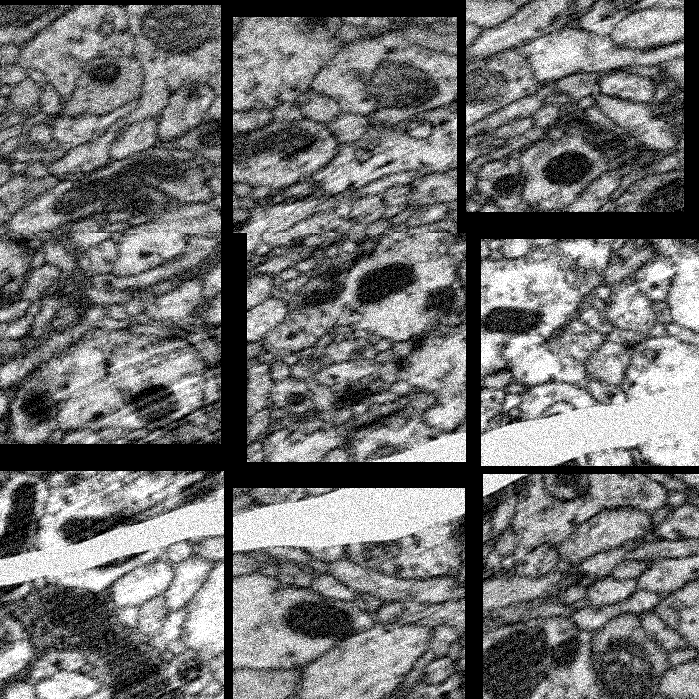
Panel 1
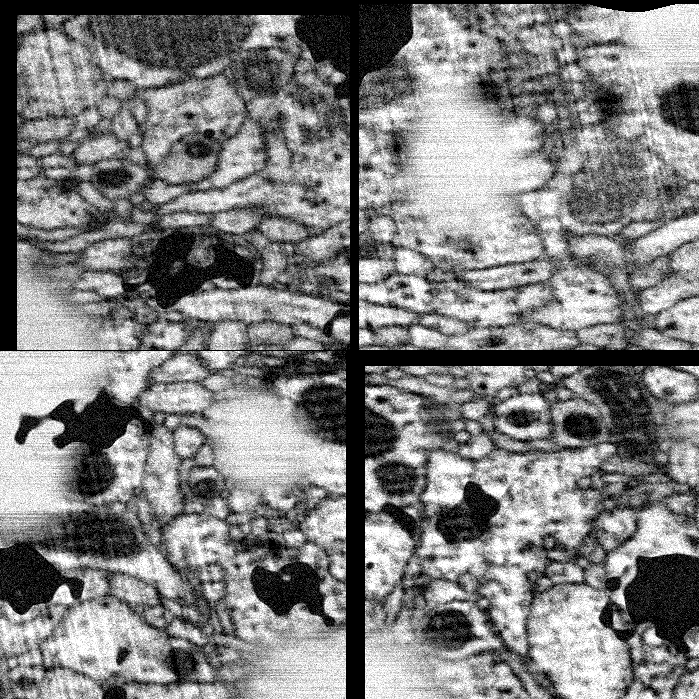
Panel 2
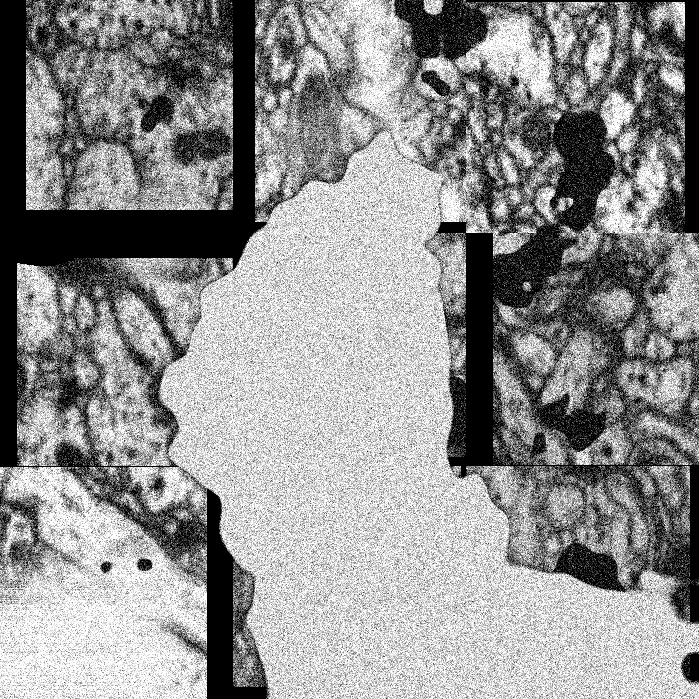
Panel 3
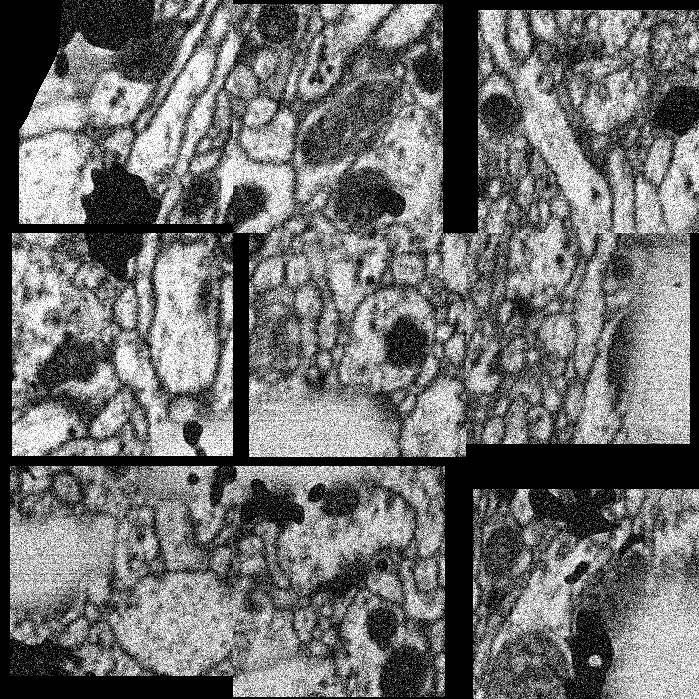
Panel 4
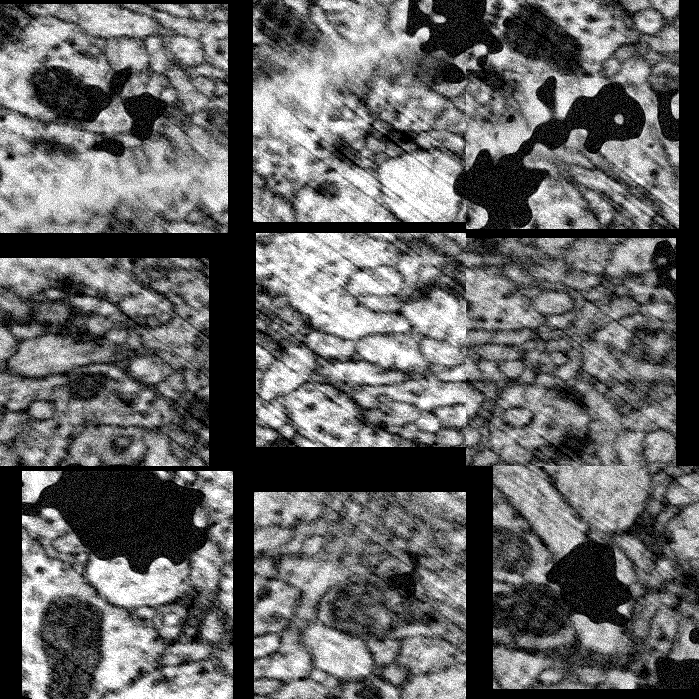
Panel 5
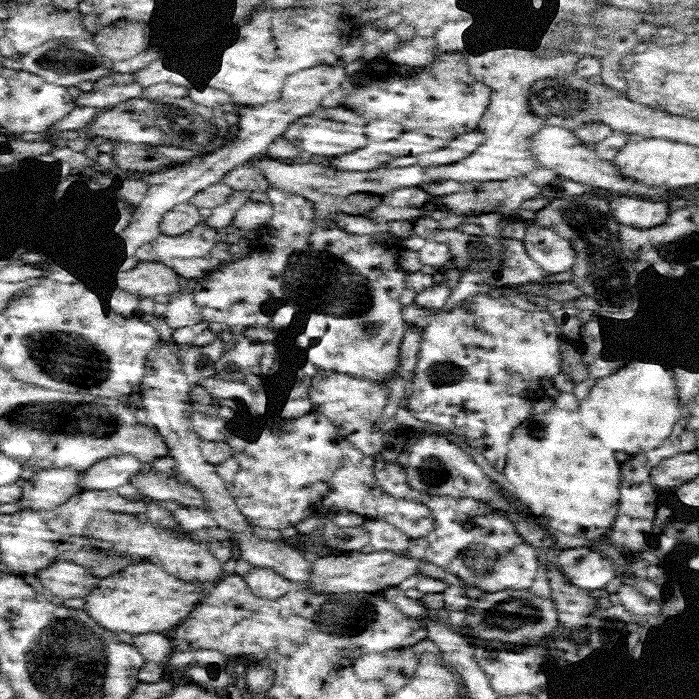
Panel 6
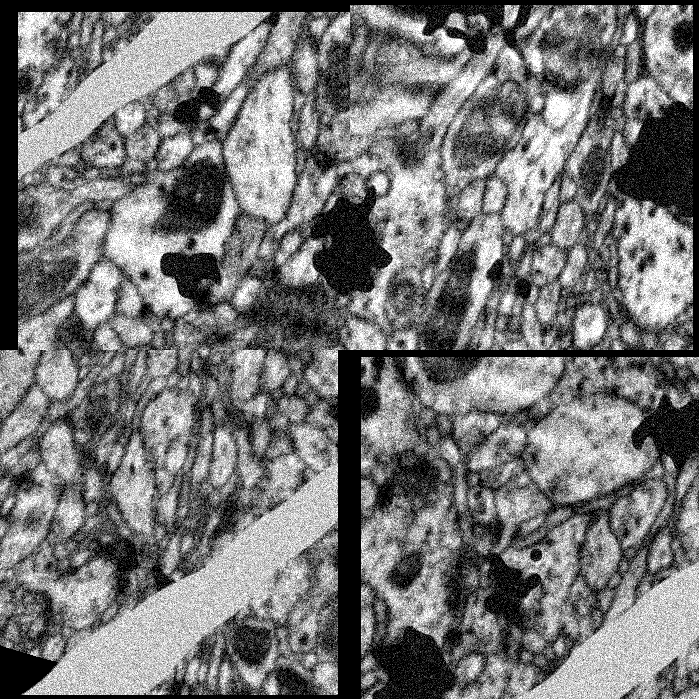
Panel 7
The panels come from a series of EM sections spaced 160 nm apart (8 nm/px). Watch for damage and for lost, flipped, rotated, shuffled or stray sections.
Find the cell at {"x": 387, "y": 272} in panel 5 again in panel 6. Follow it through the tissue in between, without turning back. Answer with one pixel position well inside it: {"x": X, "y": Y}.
{"x": 260, "y": 125}

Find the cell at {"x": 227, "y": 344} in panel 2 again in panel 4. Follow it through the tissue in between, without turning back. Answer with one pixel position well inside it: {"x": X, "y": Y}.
{"x": 558, "y": 332}

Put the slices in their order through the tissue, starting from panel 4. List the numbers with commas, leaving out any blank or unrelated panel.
4, 7, 1, 2, 6, 5, 3

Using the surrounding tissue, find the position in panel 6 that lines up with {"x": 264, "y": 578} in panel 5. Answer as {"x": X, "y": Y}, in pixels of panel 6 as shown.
{"x": 452, "y": 79}

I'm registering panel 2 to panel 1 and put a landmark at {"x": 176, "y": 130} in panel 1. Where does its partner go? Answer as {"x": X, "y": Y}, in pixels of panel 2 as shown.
{"x": 242, "y": 224}

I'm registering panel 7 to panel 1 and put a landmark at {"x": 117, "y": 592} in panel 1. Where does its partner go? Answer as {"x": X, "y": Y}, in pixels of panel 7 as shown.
{"x": 80, "y": 324}

